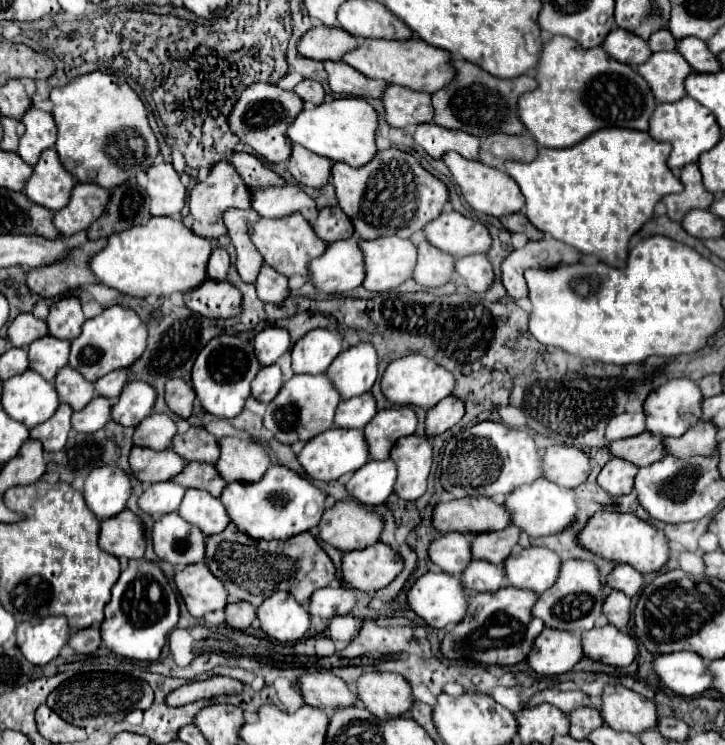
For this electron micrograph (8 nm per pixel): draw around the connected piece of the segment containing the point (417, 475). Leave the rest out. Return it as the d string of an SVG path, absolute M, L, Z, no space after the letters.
M418 434L404 436L392 448L390 458L398 466L394 492L402 500L418 500L428 486L428 474L432 468L432 444L428 438Z

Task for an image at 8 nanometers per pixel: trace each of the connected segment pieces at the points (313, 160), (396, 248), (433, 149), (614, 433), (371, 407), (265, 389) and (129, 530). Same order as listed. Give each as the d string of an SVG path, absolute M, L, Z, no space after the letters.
M298 144L292 146L292 154L286 162L286 170L294 176L296 182L312 188L320 188L330 180L330 160L312 154Z
M398 236L376 240L358 240L364 254L366 278L362 286L368 292L386 292L412 276L416 262L416 246Z
M432 122L420 124L414 134L414 142L424 148L432 158L440 158L444 152L458 152L460 156L474 160L478 154L480 140L476 136L464 134L462 130L444 130L442 126L436 126Z
M624 412L616 418L612 418L612 422L608 422L608 430L606 430L606 438L610 442L620 440L620 438L630 438L630 436L638 436L646 432L646 416L644 412Z
M372 392L340 402L340 410L336 410L336 426L340 428L364 428L376 416L376 400Z
M278 364L272 366L264 366L260 370L260 374L256 376L256 382L252 382L252 396L262 400L262 402L270 402L276 398L276 394L282 388L282 370Z
M122 510L118 516L104 520L100 548L118 558L142 558L146 550L142 520L130 510Z

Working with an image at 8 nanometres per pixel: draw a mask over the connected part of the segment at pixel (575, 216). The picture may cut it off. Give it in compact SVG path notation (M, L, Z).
M602 128L570 148L540 148L538 156L528 164L506 162L504 172L520 186L526 198L524 214L538 230L576 248L582 254L594 254L604 264L620 268L628 256L628 240L642 228L644 222L652 218L656 202L670 192L682 190L682 182L666 166L670 150L672 148L668 142L656 142L646 132Z

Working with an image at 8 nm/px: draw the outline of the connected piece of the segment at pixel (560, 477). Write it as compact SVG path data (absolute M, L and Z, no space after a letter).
M552 444L544 454L544 476L564 488L576 488L592 472L592 460L576 446Z

